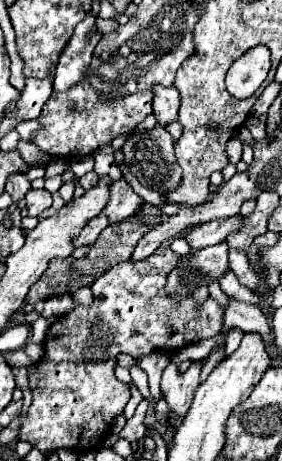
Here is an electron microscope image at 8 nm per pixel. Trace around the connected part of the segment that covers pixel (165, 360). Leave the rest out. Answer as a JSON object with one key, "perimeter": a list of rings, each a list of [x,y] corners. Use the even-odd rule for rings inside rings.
{"perimeter":[[[155,352],[137,359],[138,365],[147,372],[149,389],[155,403],[157,403],[162,398],[160,381],[163,370],[170,364],[170,362],[170,354],[162,354],[160,352]]]}

